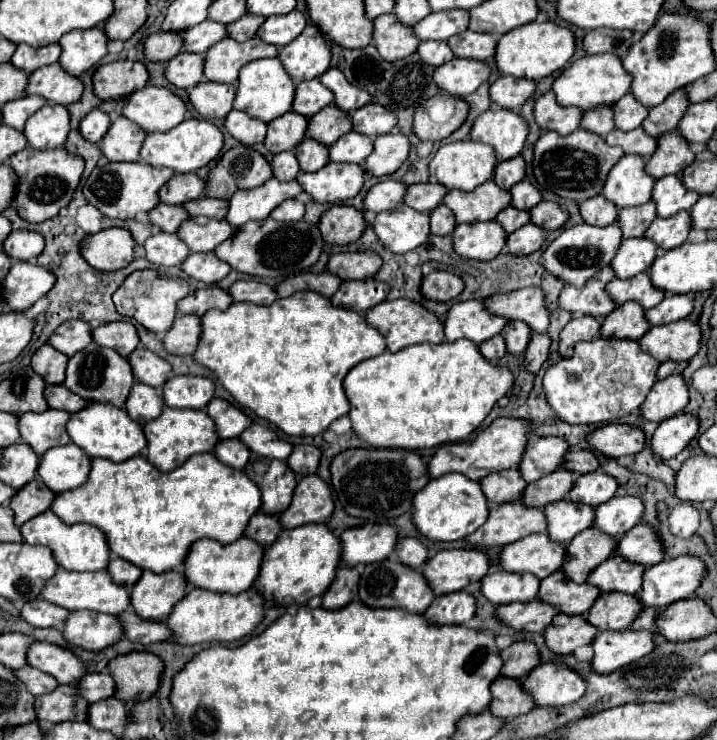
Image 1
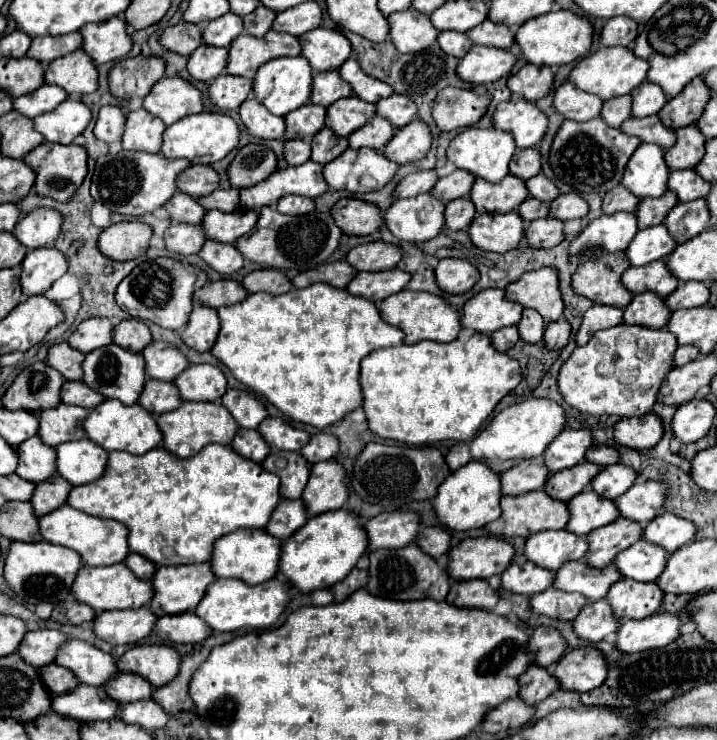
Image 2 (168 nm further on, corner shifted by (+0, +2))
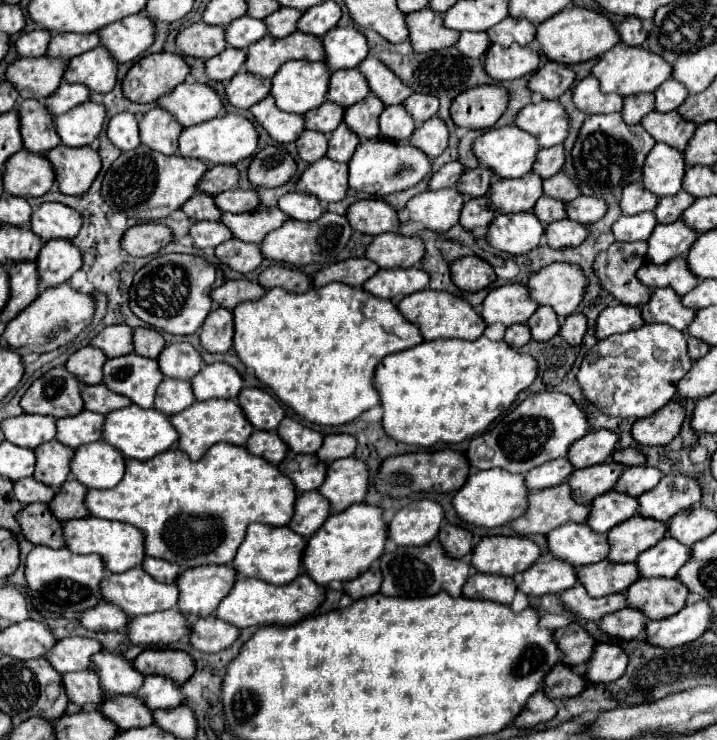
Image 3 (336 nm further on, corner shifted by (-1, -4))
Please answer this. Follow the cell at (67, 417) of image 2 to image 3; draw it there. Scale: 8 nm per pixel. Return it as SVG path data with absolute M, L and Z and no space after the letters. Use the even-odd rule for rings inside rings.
M82 410L80 414L70 416L70 418L58 418L56 420L56 440L76 450L82 444L100 440L102 422L104 422L104 416L90 412L90 410Z

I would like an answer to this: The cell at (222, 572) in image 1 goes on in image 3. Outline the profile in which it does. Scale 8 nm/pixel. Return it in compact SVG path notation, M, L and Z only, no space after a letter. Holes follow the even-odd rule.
M250 524L246 530L246 538L236 552L234 570L238 576L258 578L274 586L290 584L302 570L304 546L306 546L304 538L286 526L276 528L276 526L266 526L266 524Z

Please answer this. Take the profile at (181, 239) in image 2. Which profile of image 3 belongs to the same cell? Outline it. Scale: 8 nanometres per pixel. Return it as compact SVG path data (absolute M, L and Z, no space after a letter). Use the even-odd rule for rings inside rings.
M196 222L192 224L188 236L192 238L192 246L198 250L216 248L218 244L232 238L230 230L222 222Z

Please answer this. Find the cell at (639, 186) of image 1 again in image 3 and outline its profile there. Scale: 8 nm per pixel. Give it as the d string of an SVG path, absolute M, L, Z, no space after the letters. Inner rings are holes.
M654 144L644 162L642 184L658 198L674 196L680 192L684 168L686 164L682 152L668 144Z

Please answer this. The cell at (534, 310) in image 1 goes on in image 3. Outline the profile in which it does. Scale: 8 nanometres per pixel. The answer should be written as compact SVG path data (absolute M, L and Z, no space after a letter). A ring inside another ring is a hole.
M556 262L530 276L526 286L536 304L550 306L560 318L566 318L580 304L586 278L578 266Z

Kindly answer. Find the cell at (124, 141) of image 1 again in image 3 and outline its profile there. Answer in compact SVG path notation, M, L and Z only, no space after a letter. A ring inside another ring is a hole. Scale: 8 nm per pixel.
M160 106L152 108L148 114L142 116L138 128L140 128L140 142L144 146L166 156L176 154L182 126L172 116L168 116L166 110L162 110Z

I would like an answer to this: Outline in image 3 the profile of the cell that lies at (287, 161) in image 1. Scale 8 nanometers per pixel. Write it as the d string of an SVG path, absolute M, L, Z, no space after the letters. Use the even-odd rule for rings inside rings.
M304 130L302 136L296 140L296 148L298 148L298 156L306 162L312 164L316 160L320 160L326 154L328 148L328 138L322 132L312 132L312 130Z

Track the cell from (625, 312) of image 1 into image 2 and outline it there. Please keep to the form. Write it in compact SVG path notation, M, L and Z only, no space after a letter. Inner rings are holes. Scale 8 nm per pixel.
M643 292L633 296L631 304L625 308L625 322L647 328L663 328L671 314L673 312L667 308L665 298L655 292Z

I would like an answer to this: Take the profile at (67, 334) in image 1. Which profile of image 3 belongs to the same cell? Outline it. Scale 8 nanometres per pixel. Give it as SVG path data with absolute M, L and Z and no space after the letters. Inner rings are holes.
M106 326L90 340L90 346L100 348L108 358L124 356L132 352L132 328L130 326Z

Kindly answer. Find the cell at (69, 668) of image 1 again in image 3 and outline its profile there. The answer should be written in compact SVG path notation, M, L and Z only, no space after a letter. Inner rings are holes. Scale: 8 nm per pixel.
M100 650L92 656L92 664L100 676L100 688L110 696L134 694L144 680L144 676L132 668L132 662L116 652Z

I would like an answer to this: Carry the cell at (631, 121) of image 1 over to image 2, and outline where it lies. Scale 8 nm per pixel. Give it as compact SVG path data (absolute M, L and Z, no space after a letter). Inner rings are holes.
M643 82L631 92L631 96L633 96L633 116L635 118L657 114L669 100L669 96L661 90L661 86L653 82Z

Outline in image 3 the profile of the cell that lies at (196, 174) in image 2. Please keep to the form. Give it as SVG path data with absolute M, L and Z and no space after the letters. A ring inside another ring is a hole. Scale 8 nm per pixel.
M212 166L204 172L204 176L200 178L200 184L198 184L198 192L204 192L204 194L210 194L210 196L216 196L224 190L220 188L226 188L226 190L232 190L236 188L238 184L238 170L234 166Z

